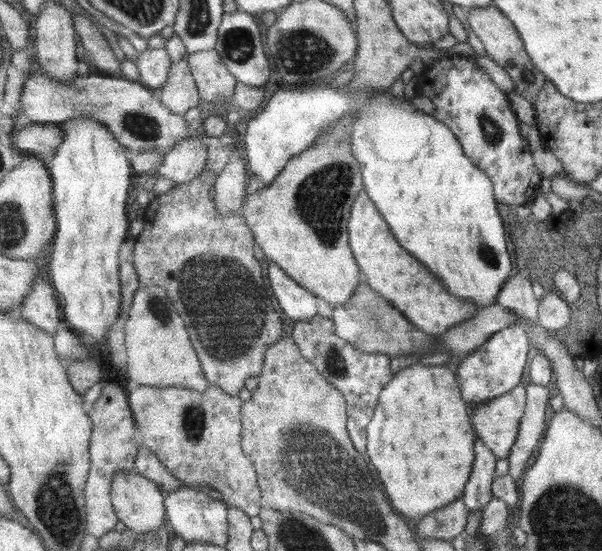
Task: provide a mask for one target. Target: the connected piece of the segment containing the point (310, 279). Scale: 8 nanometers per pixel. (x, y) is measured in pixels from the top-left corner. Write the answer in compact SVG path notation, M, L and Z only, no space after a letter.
M347 113L345 119L341 119L341 123L337 123L331 129L331 133L327 131L321 137L321 141L317 141L317 146L293 158L277 177L277 181L257 192L248 192L241 213L253 233L257 235L257 241L261 243L262 250L270 261L284 267L293 279L333 306L347 304L353 298L359 283L357 257L349 237L349 219L357 195L364 189L364 179L361 175L361 165L357 163L355 154L351 150L353 124L355 124L355 117Z

